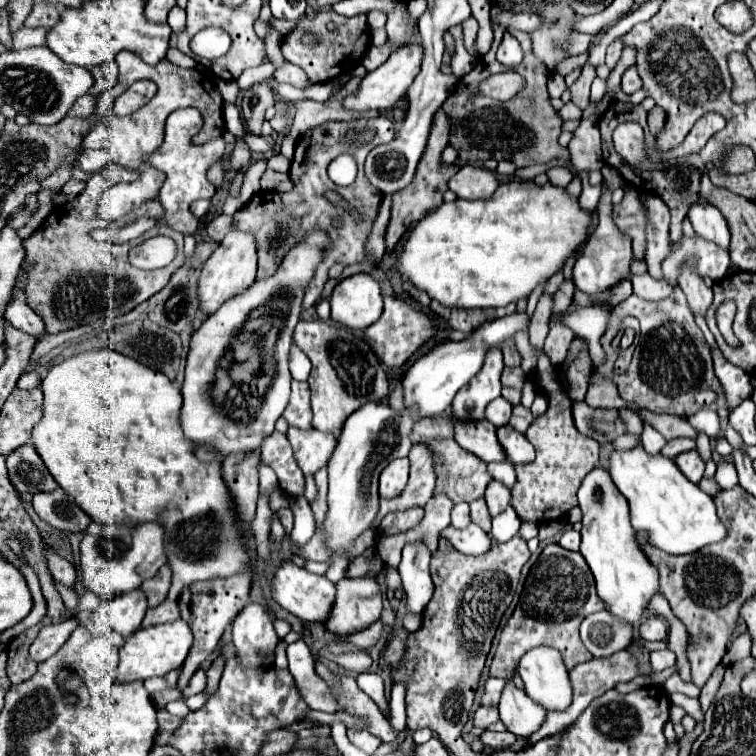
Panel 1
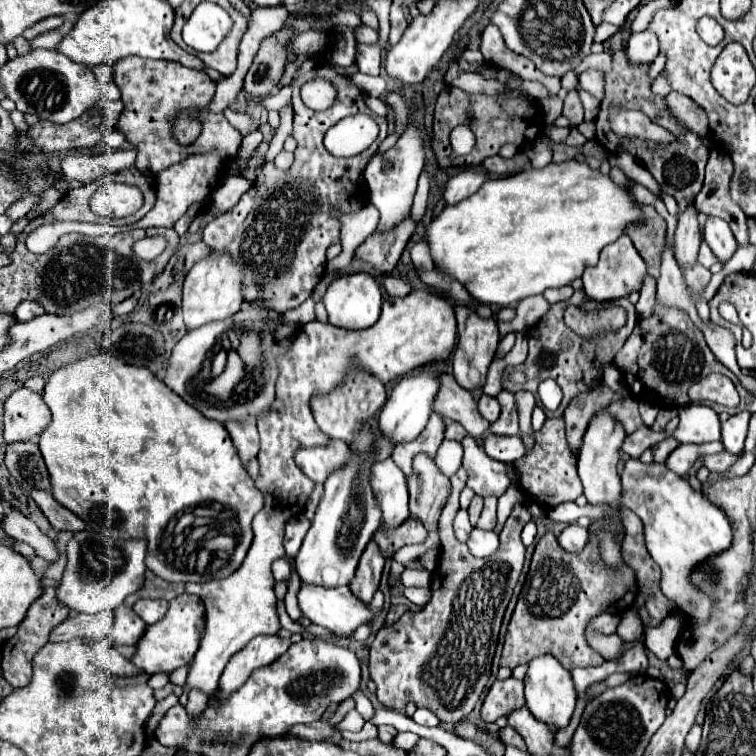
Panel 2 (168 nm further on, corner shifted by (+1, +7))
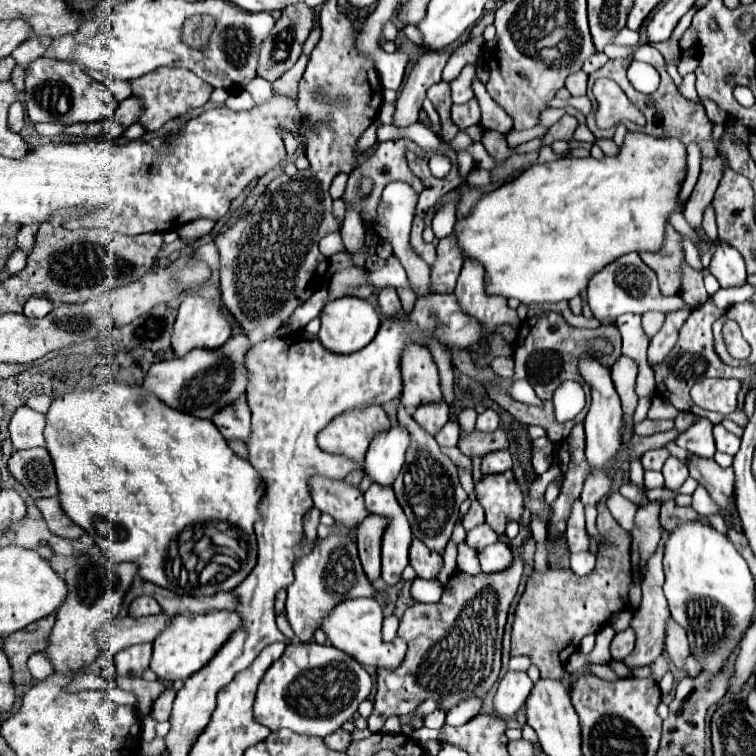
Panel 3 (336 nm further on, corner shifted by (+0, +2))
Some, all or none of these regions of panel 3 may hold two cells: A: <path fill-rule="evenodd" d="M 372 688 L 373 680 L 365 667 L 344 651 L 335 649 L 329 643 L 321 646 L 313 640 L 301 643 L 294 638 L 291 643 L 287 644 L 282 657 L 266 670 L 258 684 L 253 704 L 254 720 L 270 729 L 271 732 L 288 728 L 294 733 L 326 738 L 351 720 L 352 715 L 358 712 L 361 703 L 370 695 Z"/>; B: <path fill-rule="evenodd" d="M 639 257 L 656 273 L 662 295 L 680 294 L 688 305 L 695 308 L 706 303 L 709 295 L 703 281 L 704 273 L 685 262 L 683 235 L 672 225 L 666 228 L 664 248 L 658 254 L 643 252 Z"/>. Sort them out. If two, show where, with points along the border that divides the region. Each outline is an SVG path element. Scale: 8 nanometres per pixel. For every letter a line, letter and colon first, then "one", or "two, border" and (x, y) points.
A: one
B: two, border (685, 262), (680, 267), (682, 276), (679, 293)

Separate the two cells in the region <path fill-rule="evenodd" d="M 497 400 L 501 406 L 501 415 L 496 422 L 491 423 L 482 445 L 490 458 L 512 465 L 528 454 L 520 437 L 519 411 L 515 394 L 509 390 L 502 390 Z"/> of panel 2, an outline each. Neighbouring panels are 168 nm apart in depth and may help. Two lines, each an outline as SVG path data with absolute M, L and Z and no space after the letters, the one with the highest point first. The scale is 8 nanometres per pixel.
M502 390L497 400L501 406L501 415L496 422L491 423L488 433L499 434L499 436L520 435L519 411L515 394L509 390Z
M486 433L482 445L490 458L506 465L512 465L513 462L528 454L520 435L499 436L499 434Z

